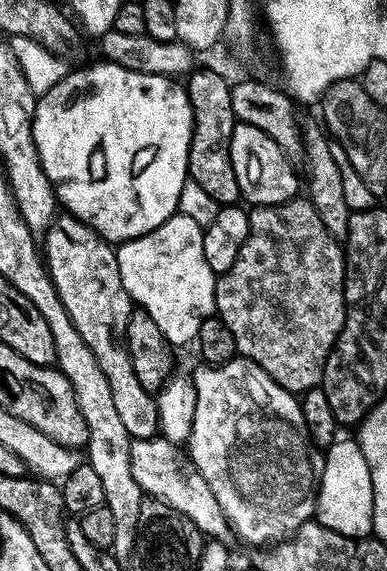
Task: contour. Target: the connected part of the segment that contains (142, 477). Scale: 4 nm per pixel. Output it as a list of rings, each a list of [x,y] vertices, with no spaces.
[[[156,436],[152,439],[135,439],[131,445],[131,473],[147,496],[162,500],[194,522],[206,537],[227,540],[230,535],[228,519],[218,505],[218,499],[210,490],[209,482],[187,461],[185,452],[168,439]]]

